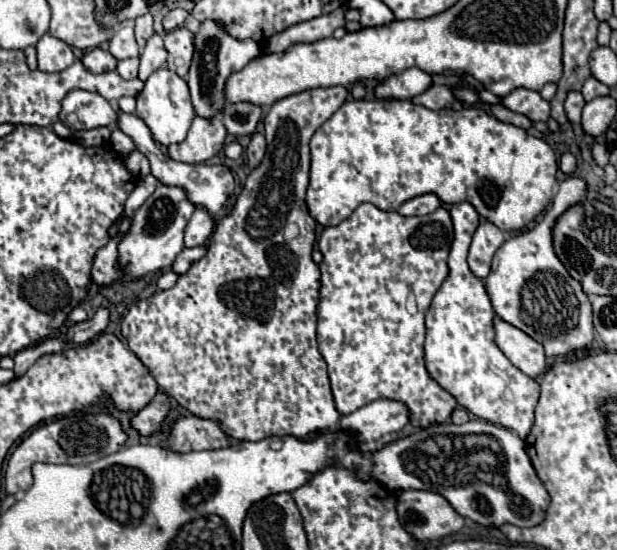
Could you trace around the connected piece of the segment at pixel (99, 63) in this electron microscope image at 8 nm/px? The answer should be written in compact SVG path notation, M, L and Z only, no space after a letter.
M100 47L88 51L84 57L82 57L82 63L88 71L92 73L106 73L106 71L114 71L116 69L116 59L112 59L112 53L110 51L104 51Z

